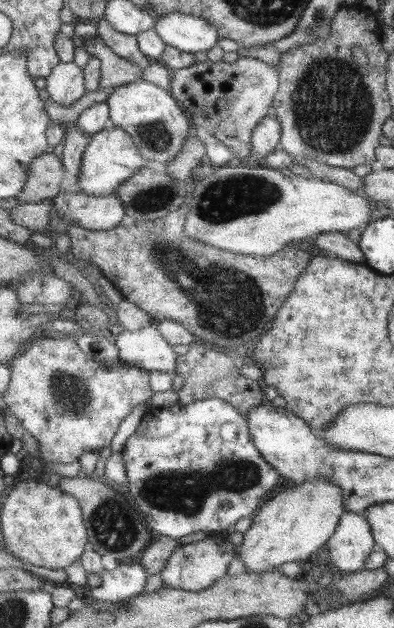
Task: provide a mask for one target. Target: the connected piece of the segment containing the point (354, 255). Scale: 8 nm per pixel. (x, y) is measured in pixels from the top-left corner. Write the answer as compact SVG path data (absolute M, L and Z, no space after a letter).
M342 231L320 234L312 242L333 257L339 257L354 264L367 265L362 248L358 243L351 242L347 234Z

